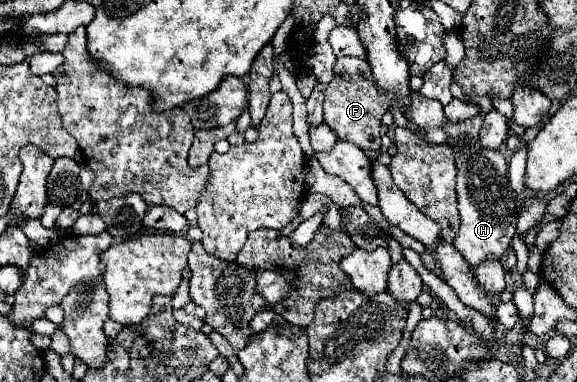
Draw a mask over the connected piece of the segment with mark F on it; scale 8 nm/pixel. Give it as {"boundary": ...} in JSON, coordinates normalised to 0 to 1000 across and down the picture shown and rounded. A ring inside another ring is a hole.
{"boundary":[[[615,147],[584,152],[577,173],[577,209],[567,220],[563,267],[560,267],[560,314],[563,325],[591,361],[601,366],[626,393],[657,393],[660,382],[660,304],[674,283],[674,262],[660,251],[650,230],[643,178],[633,157]]]}

